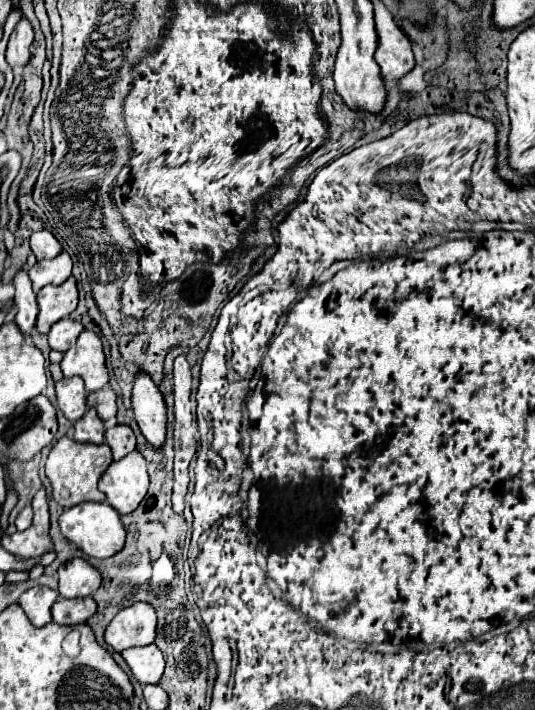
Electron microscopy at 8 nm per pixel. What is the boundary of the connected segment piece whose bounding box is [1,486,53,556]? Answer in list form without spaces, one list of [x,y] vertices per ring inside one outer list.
[[[41,486],[37,494],[33,496],[33,522],[27,530],[15,532],[11,536],[3,536],[1,544],[3,548],[9,548],[9,552],[17,552],[17,556],[39,556],[53,550],[53,540],[49,536],[49,506],[45,498],[45,488]]]

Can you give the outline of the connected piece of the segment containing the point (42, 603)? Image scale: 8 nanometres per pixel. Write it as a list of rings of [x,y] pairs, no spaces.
[[[35,586],[35,588],[27,590],[25,594],[21,594],[19,606],[25,610],[31,624],[41,628],[51,622],[51,606],[53,606],[55,598],[57,598],[57,592],[53,592],[51,588]]]

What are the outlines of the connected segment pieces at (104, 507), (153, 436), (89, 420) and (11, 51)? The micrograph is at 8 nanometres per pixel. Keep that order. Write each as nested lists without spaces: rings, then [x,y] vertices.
[[[83,502],[69,510],[65,510],[59,518],[59,526],[65,538],[75,542],[85,554],[93,558],[111,558],[123,550],[125,544],[125,528],[121,524],[121,516],[107,502]]]
[[[139,372],[135,378],[131,402],[133,402],[135,420],[145,440],[155,450],[163,448],[167,438],[167,408],[159,388],[143,372]]]
[[[93,408],[87,410],[87,414],[75,422],[75,440],[77,442],[93,442],[93,444],[101,444],[105,442],[103,438],[103,422],[97,416],[97,412]]]
[[[21,18],[7,44],[7,52],[5,52],[7,62],[11,66],[17,66],[17,64],[25,66],[31,58],[31,52],[29,52],[31,42],[33,42],[33,28],[27,18]]]

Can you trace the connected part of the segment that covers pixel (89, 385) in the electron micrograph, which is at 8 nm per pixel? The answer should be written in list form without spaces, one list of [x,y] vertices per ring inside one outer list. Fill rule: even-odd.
[[[93,330],[79,334],[77,344],[65,352],[61,370],[65,376],[81,376],[87,392],[95,392],[109,382],[103,344]]]

